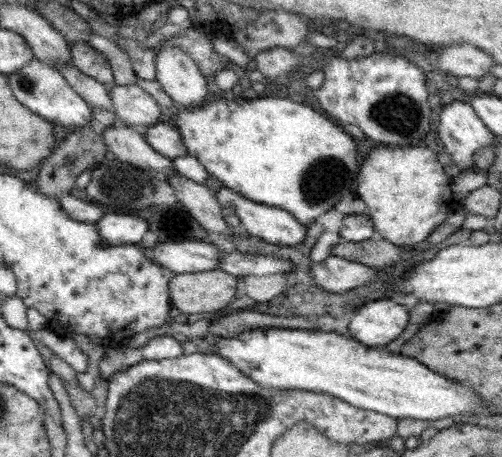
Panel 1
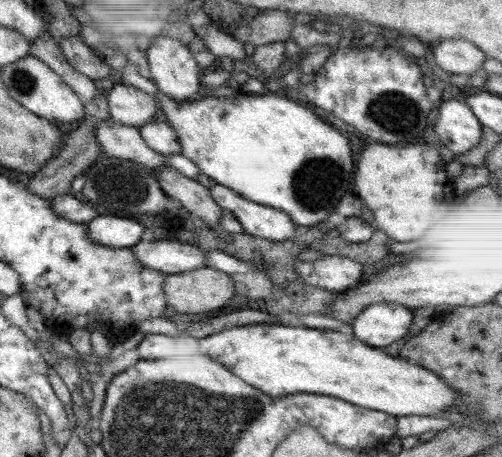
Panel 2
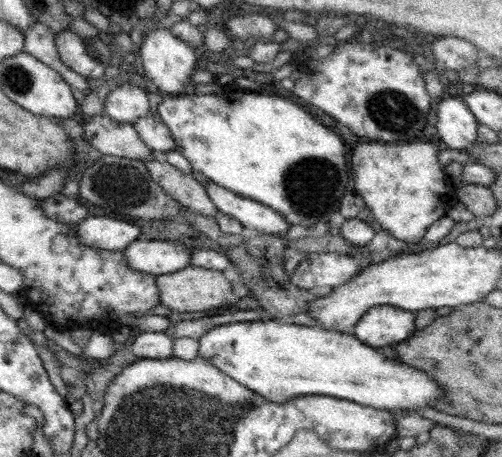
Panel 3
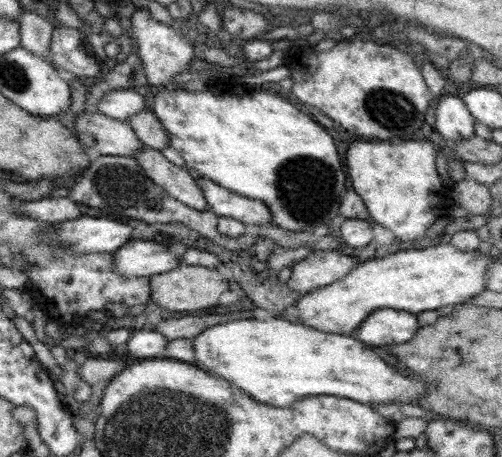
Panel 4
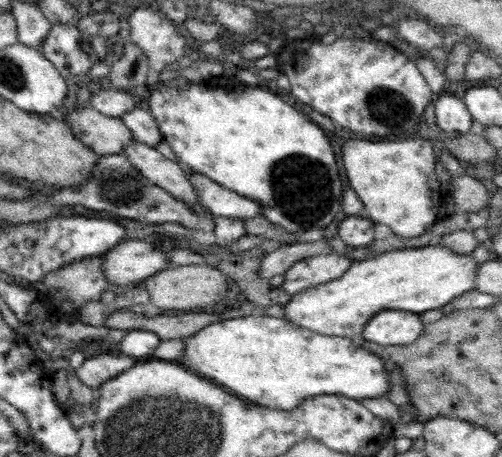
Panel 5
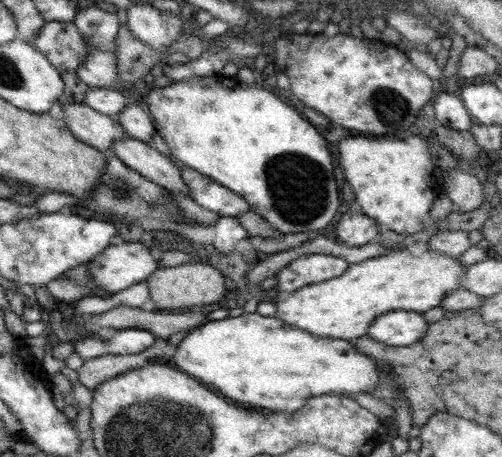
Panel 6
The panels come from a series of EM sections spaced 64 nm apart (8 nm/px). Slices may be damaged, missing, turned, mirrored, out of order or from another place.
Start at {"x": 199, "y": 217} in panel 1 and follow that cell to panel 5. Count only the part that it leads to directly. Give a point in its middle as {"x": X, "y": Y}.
{"x": 155, "y": 168}

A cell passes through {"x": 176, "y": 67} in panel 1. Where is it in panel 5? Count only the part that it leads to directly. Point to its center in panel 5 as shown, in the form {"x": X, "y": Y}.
{"x": 156, "y": 35}

